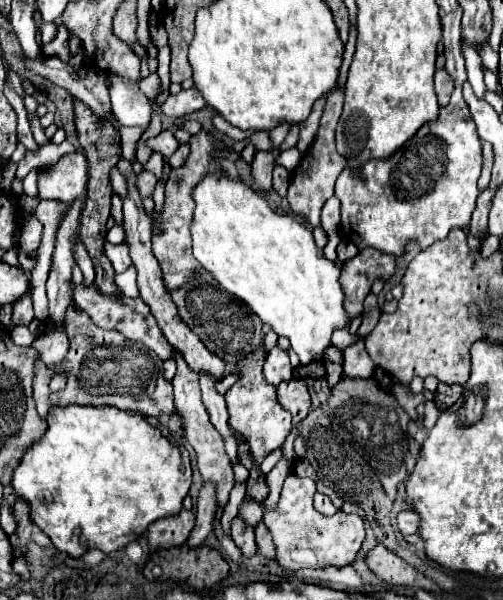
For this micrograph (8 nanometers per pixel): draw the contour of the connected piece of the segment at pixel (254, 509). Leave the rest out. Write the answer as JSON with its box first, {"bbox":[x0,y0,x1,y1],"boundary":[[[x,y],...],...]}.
{"bbox":[238,500,263,527],"boundary":[[[245,500],[242,504],[238,516],[245,523],[255,527],[263,518],[262,506],[254,500]]]}

